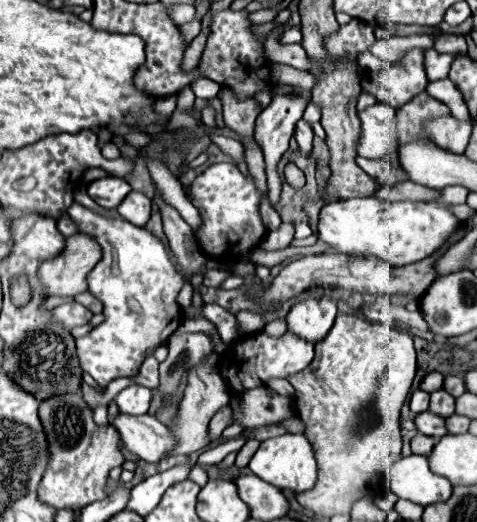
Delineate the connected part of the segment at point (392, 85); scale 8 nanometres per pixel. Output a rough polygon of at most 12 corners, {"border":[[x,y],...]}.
{"border":[[424,49],[367,73],[362,89],[400,109],[428,85]]}

